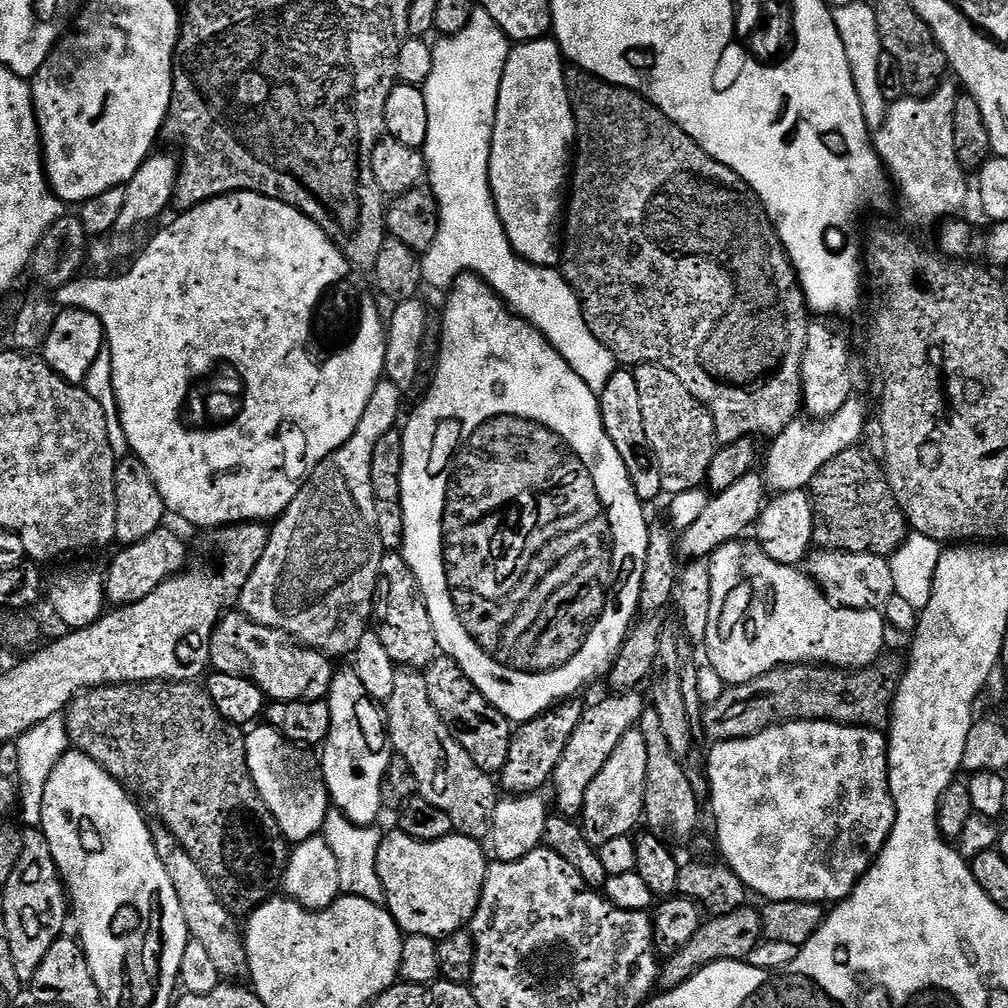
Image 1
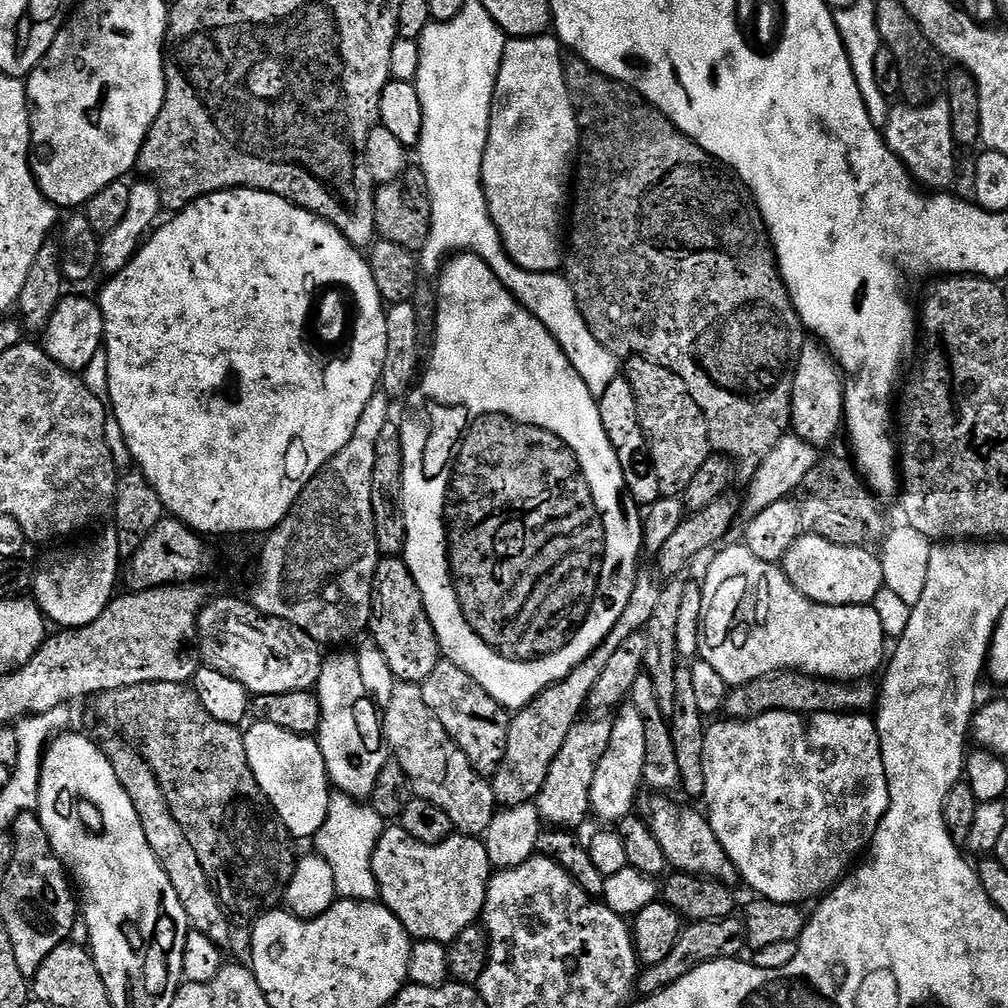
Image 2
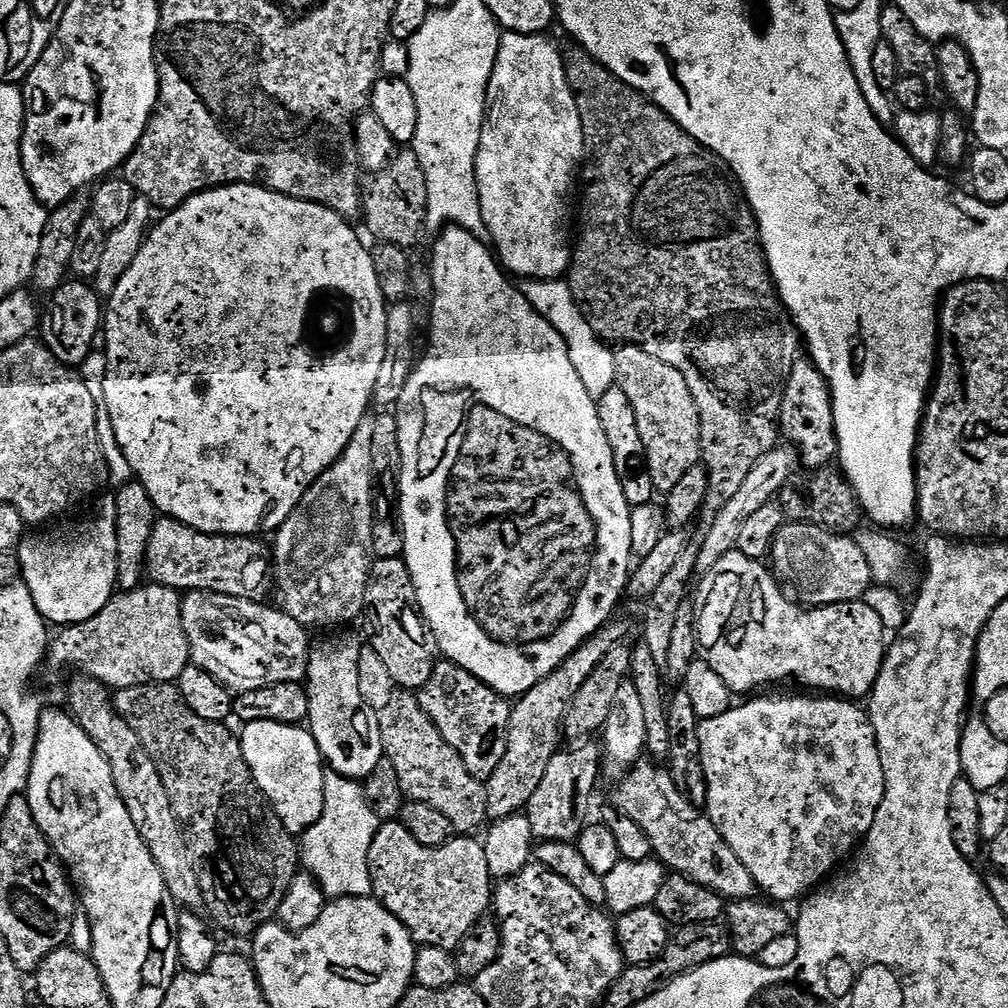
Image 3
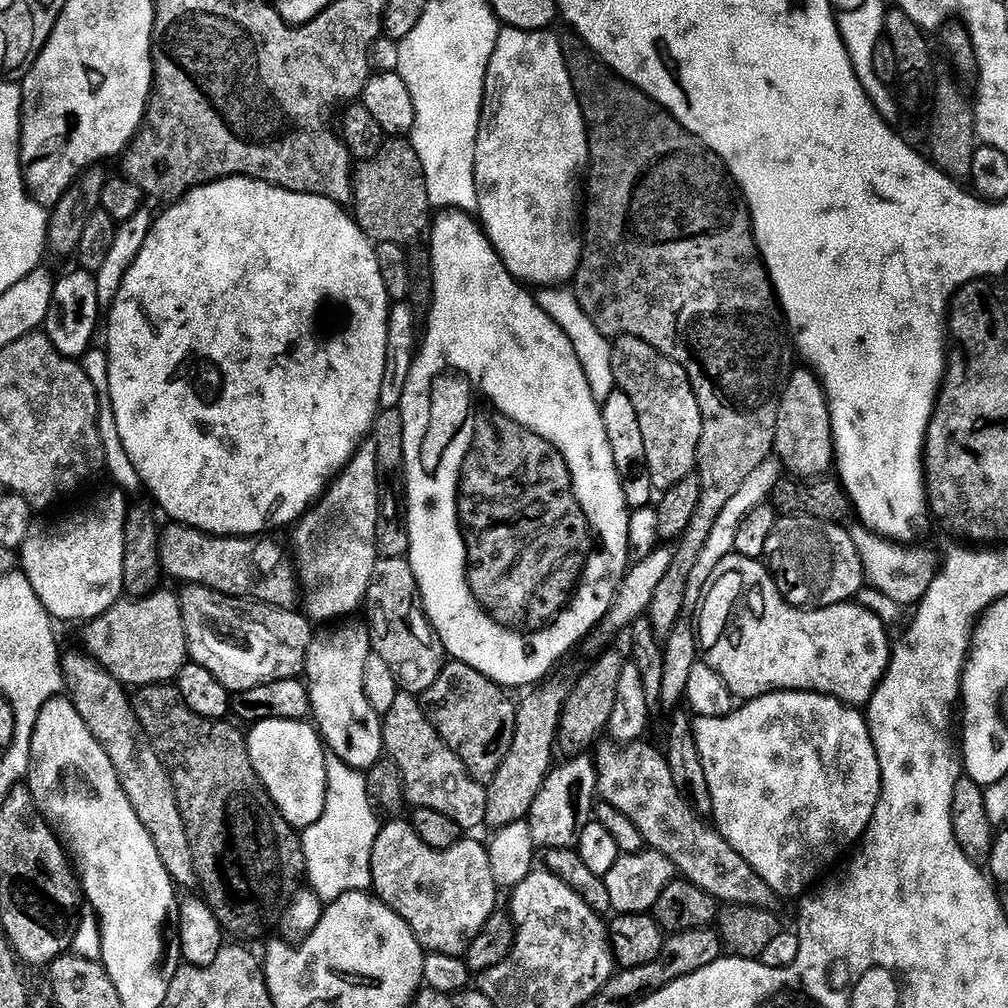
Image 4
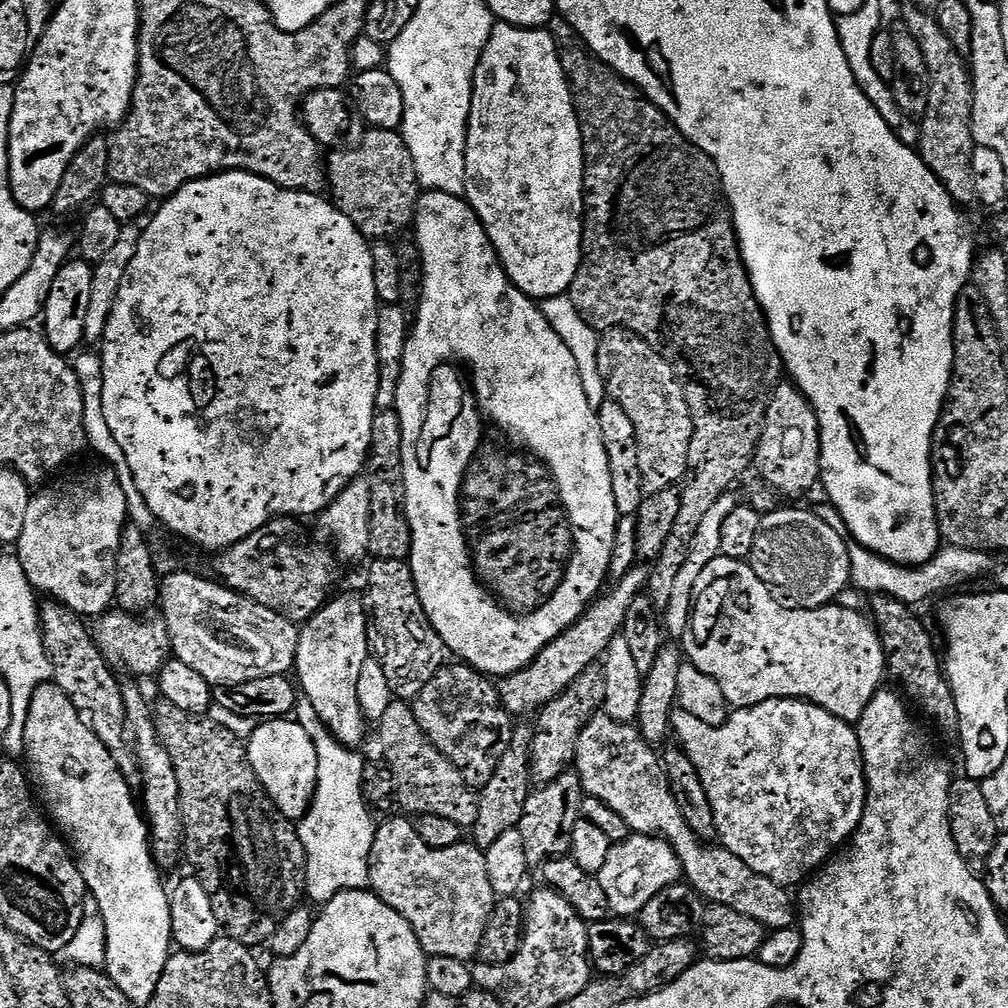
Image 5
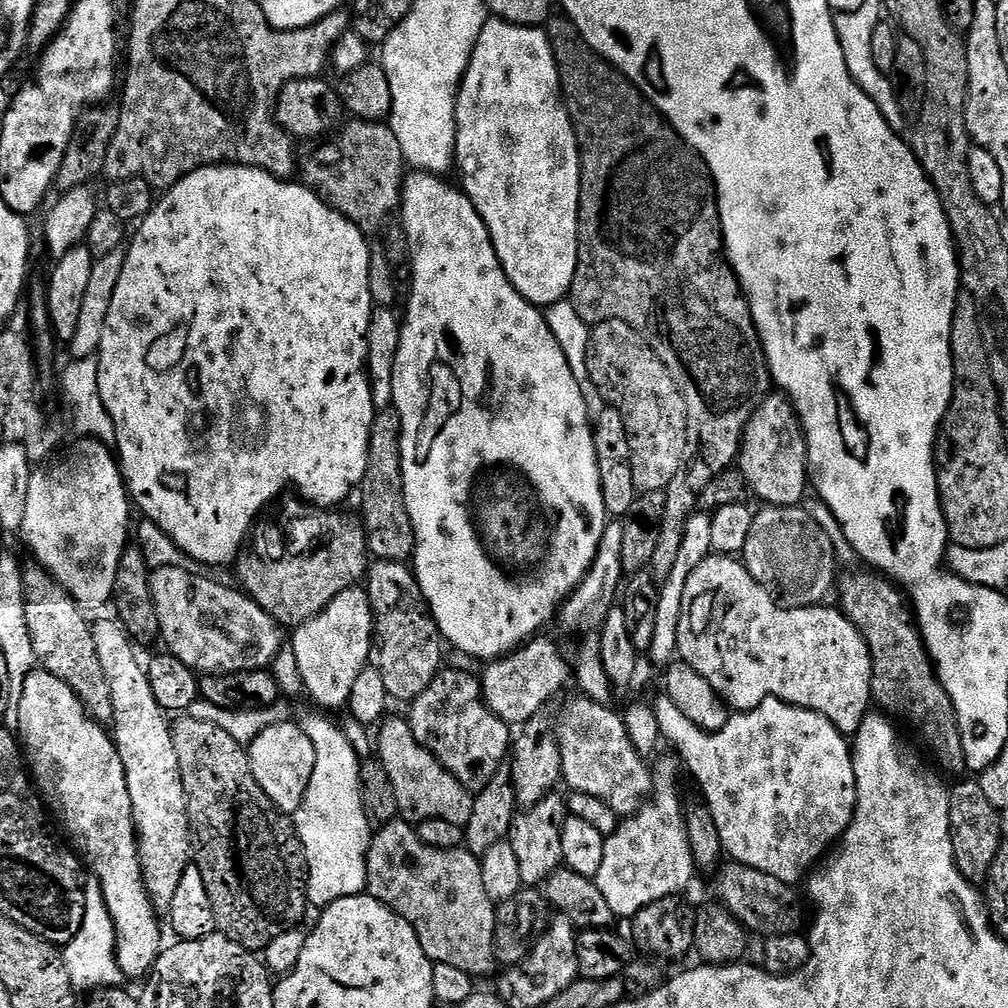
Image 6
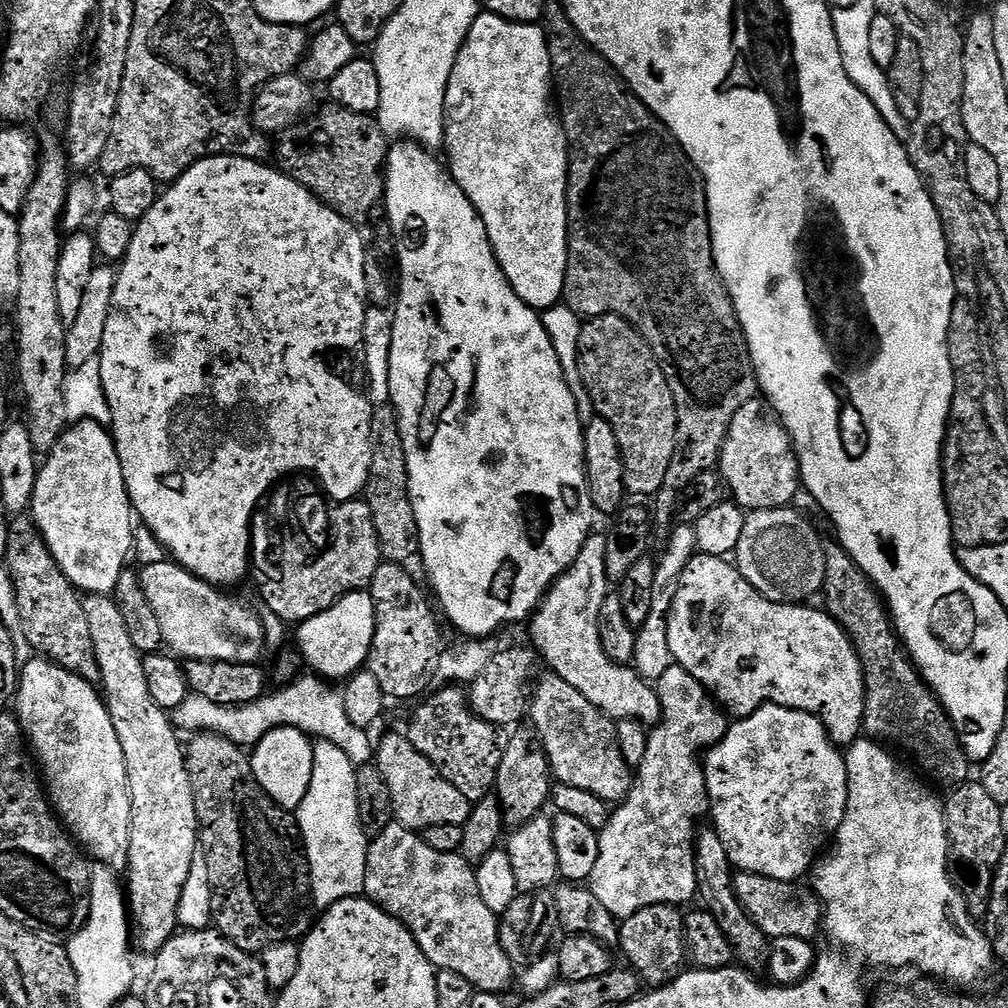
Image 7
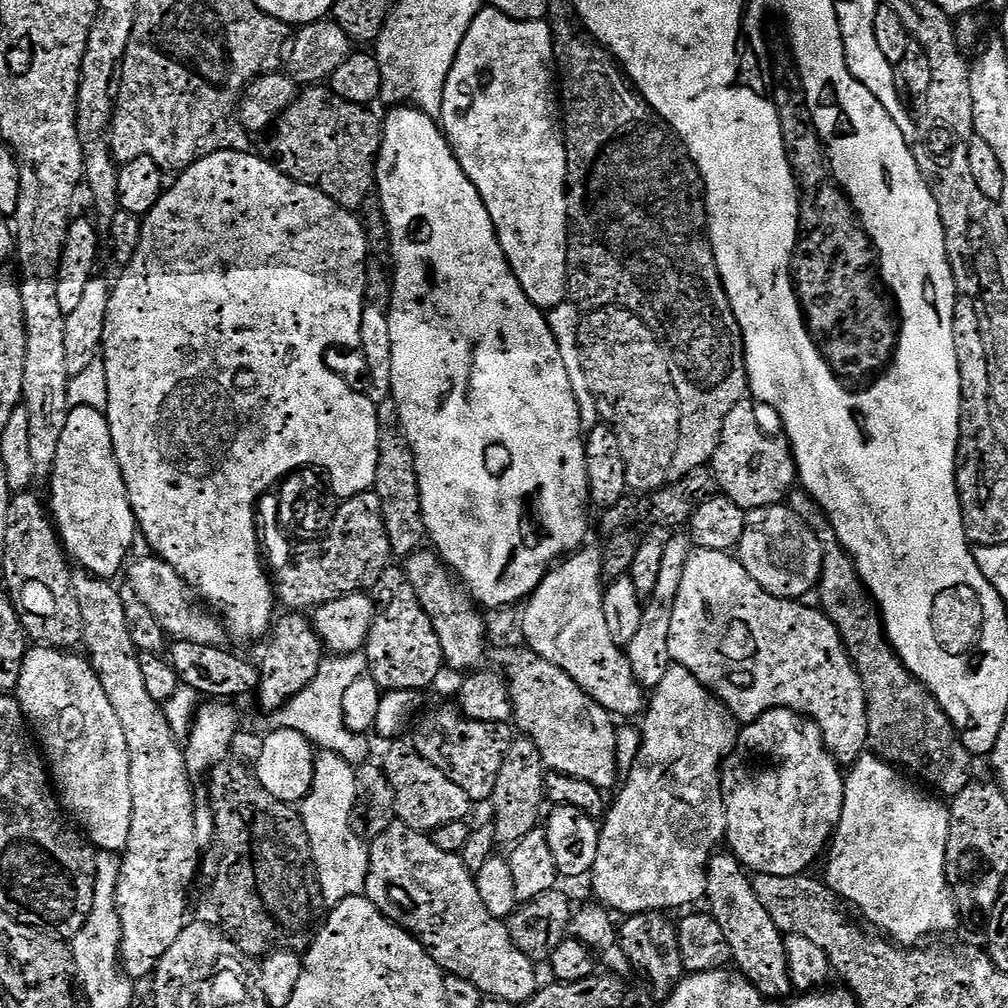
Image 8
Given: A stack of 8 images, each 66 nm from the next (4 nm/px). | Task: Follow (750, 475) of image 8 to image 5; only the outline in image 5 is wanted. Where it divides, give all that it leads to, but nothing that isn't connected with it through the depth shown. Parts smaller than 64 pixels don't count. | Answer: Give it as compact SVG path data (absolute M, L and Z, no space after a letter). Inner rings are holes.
M784 382L772 395L766 410L762 438L758 442L754 468L781 497L804 496L820 484L820 427L816 411L795 383Z

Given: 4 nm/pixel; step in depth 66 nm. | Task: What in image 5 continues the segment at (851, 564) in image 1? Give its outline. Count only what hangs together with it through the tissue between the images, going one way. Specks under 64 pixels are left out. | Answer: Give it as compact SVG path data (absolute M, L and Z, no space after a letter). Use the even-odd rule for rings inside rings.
M781 506L774 513L761 515L758 538L754 538L754 550L750 563L754 574L762 578L770 594L783 608L801 608L802 610L823 608L824 605L833 603L837 594L851 585L850 554L848 553L850 544L842 535L841 529L837 528L832 524L827 524L822 517L807 512L804 508Z

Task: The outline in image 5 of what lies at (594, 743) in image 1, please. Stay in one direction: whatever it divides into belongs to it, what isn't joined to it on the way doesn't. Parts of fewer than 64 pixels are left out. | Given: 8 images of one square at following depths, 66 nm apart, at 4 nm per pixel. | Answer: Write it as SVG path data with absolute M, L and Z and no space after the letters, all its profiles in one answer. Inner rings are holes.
M575 771L563 772L554 782L537 787L525 804L518 827L529 866L543 866L548 860L567 856L572 850L574 826L580 821L586 793Z

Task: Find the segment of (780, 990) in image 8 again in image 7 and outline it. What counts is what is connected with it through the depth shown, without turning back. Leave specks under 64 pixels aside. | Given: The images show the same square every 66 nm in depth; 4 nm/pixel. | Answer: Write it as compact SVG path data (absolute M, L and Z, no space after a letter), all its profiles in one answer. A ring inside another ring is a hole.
M701 827L697 831L696 854L695 854L695 876L697 891L700 898L707 903L707 909L715 917L722 927L727 940L731 942L735 959L747 969L757 970L767 963L767 951L770 947L768 937L764 931L753 922L748 912L741 906L735 889L734 869L726 854L726 848L722 844L721 836L715 827Z

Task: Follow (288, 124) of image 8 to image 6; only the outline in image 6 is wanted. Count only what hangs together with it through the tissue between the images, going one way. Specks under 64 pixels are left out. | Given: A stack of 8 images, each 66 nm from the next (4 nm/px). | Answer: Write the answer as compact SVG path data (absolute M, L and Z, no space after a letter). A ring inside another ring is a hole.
M355 118L349 119L331 139L329 144L316 146L321 148L314 149L305 160L303 157L299 175L304 175L302 180L307 187L336 212L354 222L361 232L376 232L384 220L397 215L400 206L406 179L402 146L398 146L398 138L394 138L387 123Z

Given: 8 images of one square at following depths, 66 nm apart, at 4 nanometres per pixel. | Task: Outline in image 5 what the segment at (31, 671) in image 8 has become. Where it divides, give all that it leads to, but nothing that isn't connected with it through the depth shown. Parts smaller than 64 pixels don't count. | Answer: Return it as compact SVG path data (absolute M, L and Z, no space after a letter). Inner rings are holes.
M54 682L42 684L34 690L33 697L30 700L29 713L26 717L23 759L25 761L28 760L26 768L30 773L31 787L38 793L39 799L42 801L43 807L46 809L47 815L55 821L58 828L58 823L60 823L61 829L59 828L59 831L62 833L63 839L70 845L71 851L75 853L74 859L76 865L80 867L80 873L86 882L90 896L97 900L101 920L105 924L105 965L108 976L118 986L118 990L122 990L122 994L126 994L126 998L130 998L132 1005L147 1006L150 1000L154 998L158 982L166 970L166 962L174 951L174 943L171 932L171 906L169 904L169 893L166 891L166 888L164 892L164 884L160 881L160 874L158 872L160 870L158 869L158 865L152 854L148 825L145 817L142 815L141 809L138 807L137 797L135 800L135 798L132 797L131 790L128 789L131 788L129 780L127 780L127 778L125 778L118 770L118 766L114 762L110 749L106 746L102 746L102 742L91 730L88 729L86 722L82 722L82 718L78 718L78 710L74 710L70 698L66 698L66 694Z

